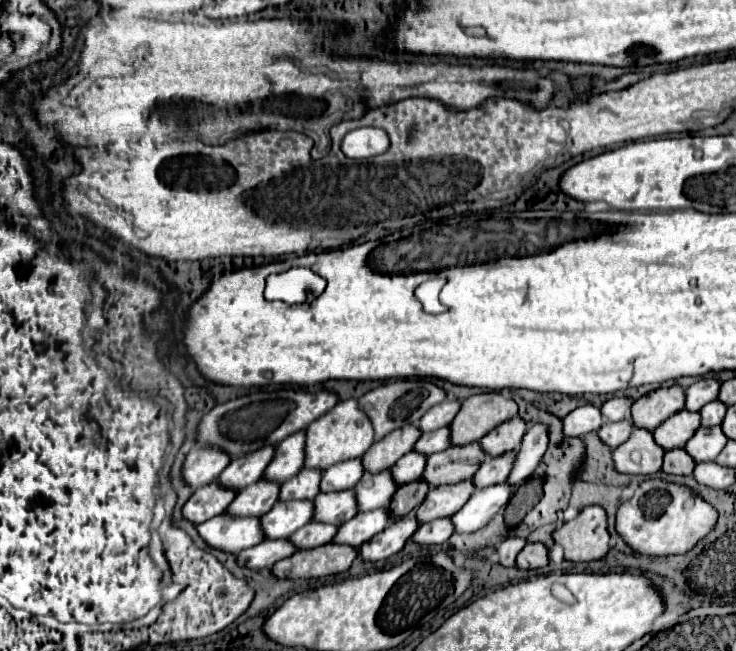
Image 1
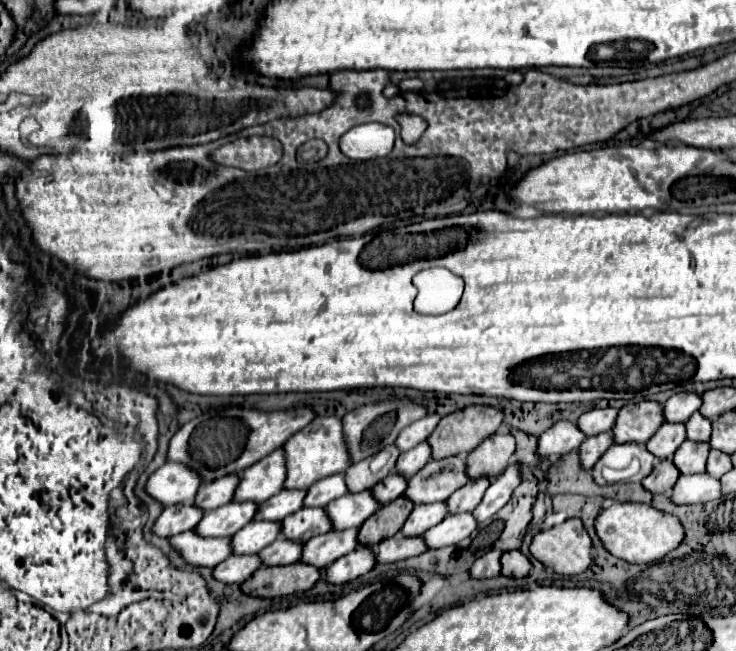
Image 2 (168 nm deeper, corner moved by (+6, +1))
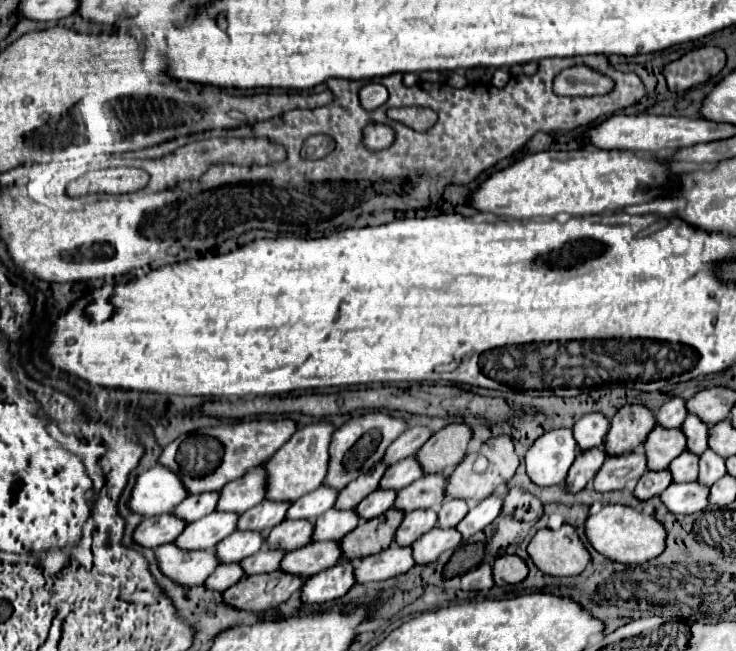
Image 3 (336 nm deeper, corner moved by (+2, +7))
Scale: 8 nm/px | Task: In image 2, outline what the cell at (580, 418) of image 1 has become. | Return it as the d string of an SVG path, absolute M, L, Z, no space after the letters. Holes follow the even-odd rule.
M558 421L538 437L538 453L542 457L562 457L580 447L586 435L574 421Z

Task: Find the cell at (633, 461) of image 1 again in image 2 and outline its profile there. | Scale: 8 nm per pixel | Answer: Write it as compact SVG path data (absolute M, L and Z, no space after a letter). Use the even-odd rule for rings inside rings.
M614 443L592 467L592 475L598 485L632 483L642 481L652 471L652 467L654 467L654 455L644 445Z

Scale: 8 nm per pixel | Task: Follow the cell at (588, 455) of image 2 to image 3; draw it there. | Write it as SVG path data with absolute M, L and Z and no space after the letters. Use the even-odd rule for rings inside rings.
M592 449L588 453L578 453L578 457L574 459L570 473L566 477L566 483L564 483L566 491L568 493L582 491L588 485L588 481L598 473L604 459L606 459L606 453L600 449Z

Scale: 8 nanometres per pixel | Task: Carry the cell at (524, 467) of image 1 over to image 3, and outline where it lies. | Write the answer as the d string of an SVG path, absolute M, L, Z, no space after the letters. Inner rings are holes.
M494 495L484 499L480 505L474 505L470 513L456 525L462 539L464 541L470 539L474 533L482 531L488 523L492 523L500 513L500 505L502 505L502 499L494 499Z

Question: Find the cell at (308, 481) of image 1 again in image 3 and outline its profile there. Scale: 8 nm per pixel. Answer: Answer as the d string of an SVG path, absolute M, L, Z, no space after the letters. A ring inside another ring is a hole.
M262 501L260 505L248 509L248 513L242 513L236 529L238 531L258 531L258 533L270 533L274 525L284 521L284 515L288 511L290 503L282 501Z

